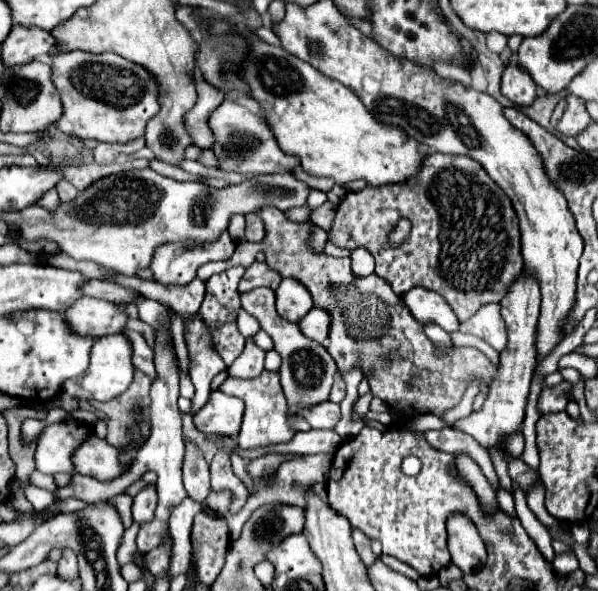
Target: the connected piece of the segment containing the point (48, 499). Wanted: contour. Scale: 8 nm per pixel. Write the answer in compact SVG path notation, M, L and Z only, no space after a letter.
M23 486L23 494L25 494L25 498L33 504L33 508L35 510L45 510L53 500L55 500L55 496L51 494L51 492L47 492L47 490L41 490L41 488L37 488L37 486Z

